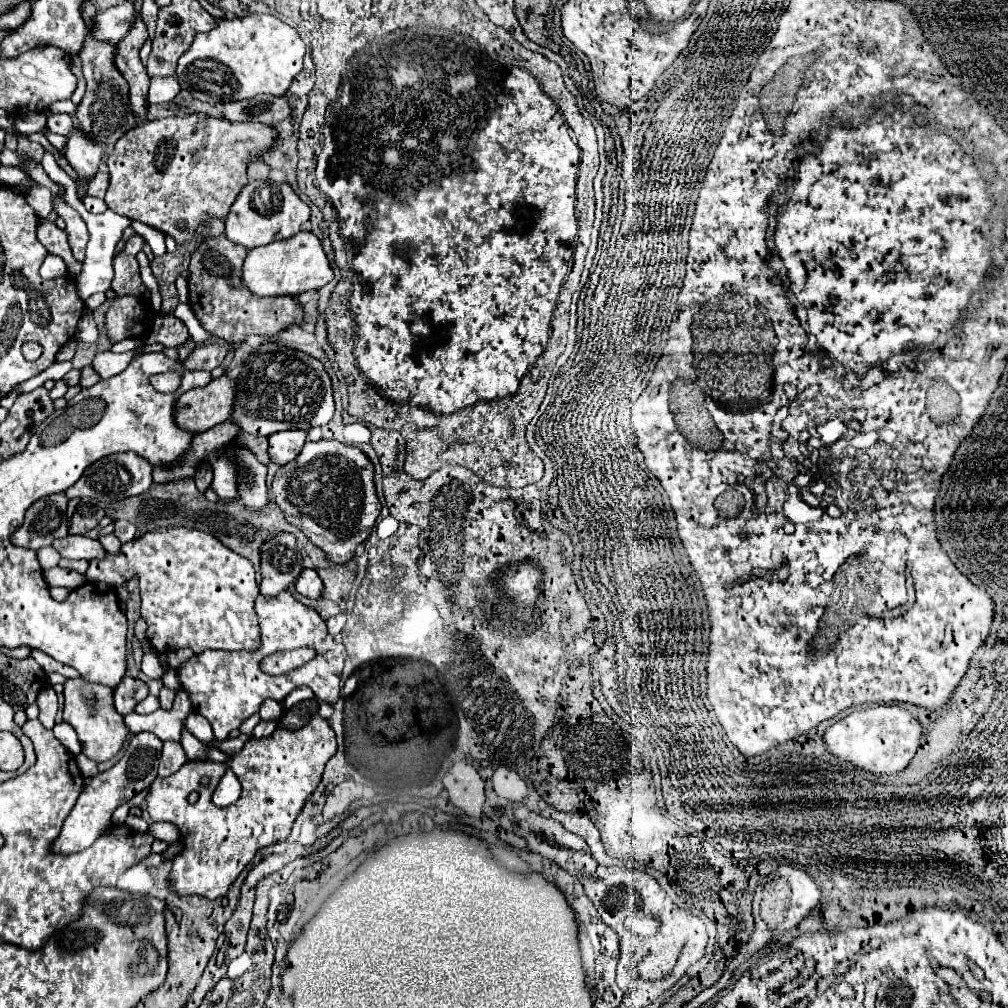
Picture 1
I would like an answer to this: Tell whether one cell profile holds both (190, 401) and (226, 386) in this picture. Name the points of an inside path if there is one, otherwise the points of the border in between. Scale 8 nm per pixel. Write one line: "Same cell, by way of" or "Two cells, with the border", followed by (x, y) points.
Same cell, by way of (208, 389)

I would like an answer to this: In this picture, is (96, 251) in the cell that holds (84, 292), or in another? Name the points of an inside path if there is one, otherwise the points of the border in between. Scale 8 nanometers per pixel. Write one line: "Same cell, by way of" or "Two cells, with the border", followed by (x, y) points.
Same cell, by way of (102, 265)

